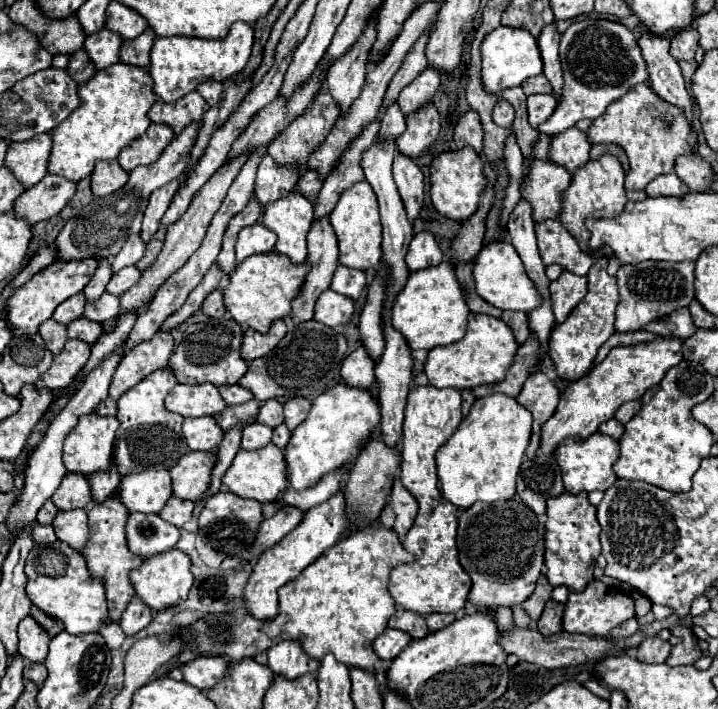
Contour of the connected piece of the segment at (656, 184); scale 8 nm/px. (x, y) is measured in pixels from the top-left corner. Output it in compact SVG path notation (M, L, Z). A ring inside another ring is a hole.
M674 172L662 174L654 182L650 182L650 186L646 186L646 194L650 198L656 198L656 196L684 196L686 192L688 192L686 184Z

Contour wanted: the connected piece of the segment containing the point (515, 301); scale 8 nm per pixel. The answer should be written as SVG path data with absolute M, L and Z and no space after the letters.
M490 242L490 246L484 246L474 264L474 280L476 280L476 292L490 302L492 306L500 310L522 310L522 312L532 312L542 304L542 294L538 286L528 278L524 264L516 252L516 248L508 242Z

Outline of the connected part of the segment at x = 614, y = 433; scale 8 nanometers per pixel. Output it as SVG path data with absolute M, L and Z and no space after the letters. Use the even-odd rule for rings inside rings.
M616 418L604 422L596 434L592 434L590 438L586 438L586 442L578 442L578 440L570 440L566 442L566 446L562 446L562 450L558 450L558 466L560 466L560 472L562 472L562 480L564 480L564 488L570 492L570 494L580 494L580 492L594 492L594 490L600 490L600 492L606 492L616 480L618 476L614 474L612 466L614 462L618 460L618 454L620 454L620 446L618 446L618 440L614 438L620 438L624 434L624 424L618 422Z

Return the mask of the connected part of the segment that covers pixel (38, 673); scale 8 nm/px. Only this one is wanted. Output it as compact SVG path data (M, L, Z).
M26 662L24 678L28 678L28 680L32 680L34 684L42 686L42 682L46 680L46 674L48 674L48 670L46 670L46 666L44 666L44 664L34 664L34 662Z

